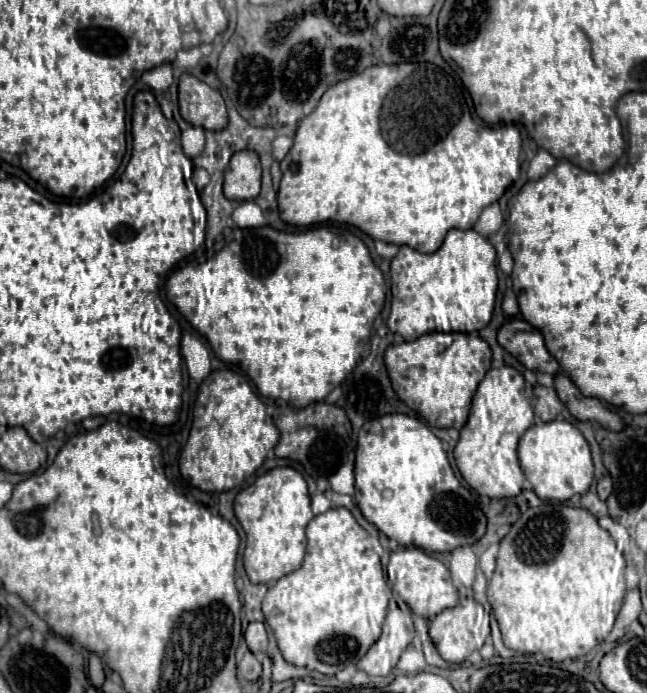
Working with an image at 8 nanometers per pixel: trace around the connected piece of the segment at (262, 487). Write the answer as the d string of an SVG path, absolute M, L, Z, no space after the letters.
M283 466L259 476L251 486L237 494L233 510L247 536L243 564L247 578L253 584L279 580L301 566L307 546L305 526L313 518L313 512L307 482L297 470Z

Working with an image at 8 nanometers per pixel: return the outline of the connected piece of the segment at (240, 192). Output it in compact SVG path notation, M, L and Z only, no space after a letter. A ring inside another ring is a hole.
M251 150L233 154L229 168L225 170L223 194L229 200L253 200L261 190L261 166L259 156Z

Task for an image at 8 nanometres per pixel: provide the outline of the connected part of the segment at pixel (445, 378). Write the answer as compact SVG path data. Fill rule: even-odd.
M429 332L413 342L389 346L385 366L397 396L423 416L429 426L461 430L469 416L477 384L491 368L491 348L477 334Z

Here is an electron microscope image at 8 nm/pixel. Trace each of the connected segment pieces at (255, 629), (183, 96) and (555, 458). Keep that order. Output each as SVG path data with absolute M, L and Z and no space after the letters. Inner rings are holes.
M251 622L245 630L245 642L253 654L261 654L267 650L267 630L261 622Z
M191 74L179 78L179 112L185 122L205 130L223 130L227 126L227 108L219 90Z
M565 420L537 422L519 440L519 462L533 490L543 500L565 502L573 494L583 494L593 482L593 460L581 430Z

